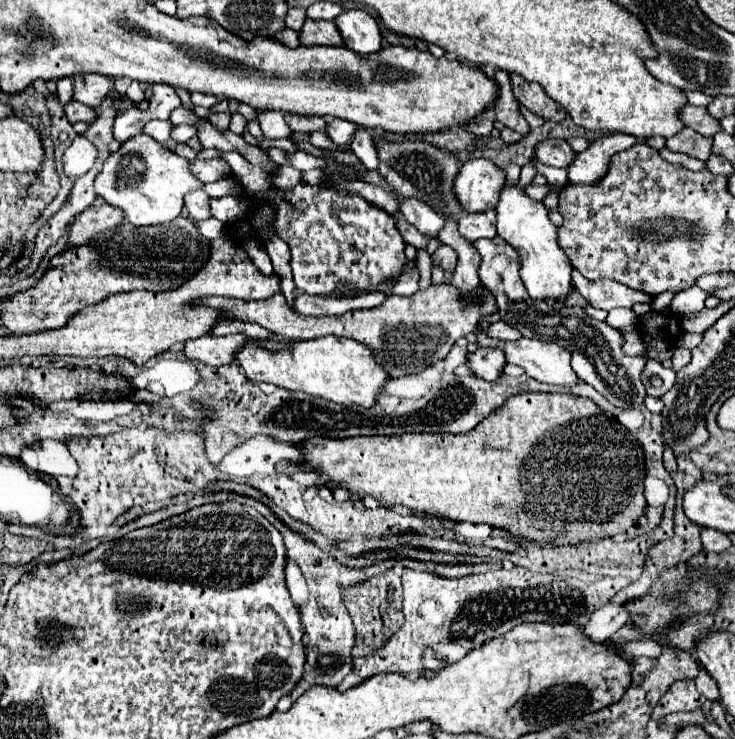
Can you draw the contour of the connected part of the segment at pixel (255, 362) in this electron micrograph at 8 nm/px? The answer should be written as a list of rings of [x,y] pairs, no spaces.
[[[321,337],[311,341],[281,343],[279,339],[245,345],[235,359],[253,383],[271,383],[289,391],[303,391],[339,405],[357,405],[371,409],[377,395],[389,381],[389,373],[375,361],[375,353],[353,339]]]

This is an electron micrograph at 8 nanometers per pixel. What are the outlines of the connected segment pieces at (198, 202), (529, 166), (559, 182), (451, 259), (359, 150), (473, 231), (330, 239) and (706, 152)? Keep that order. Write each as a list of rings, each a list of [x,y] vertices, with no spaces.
[[[193,191],[187,195],[187,201],[185,201],[185,207],[191,215],[191,219],[195,221],[203,221],[203,219],[209,219],[211,217],[211,209],[209,209],[209,195],[205,191]]]
[[[528,161],[522,168],[519,177],[519,185],[526,189],[531,184],[533,178],[537,174],[537,171],[532,162]]]
[[[535,161],[535,165],[537,165],[537,171],[539,171],[541,175],[545,175],[545,177],[547,177],[547,181],[549,181],[551,185],[555,185],[555,187],[563,189],[563,187],[569,183],[569,177],[567,177],[567,169],[543,167],[543,165],[541,165],[541,163],[537,163],[537,161]]]
[[[441,245],[435,253],[433,253],[433,263],[439,263],[441,267],[443,267],[443,271],[447,271],[447,269],[455,269],[455,261],[457,261],[457,253],[451,249],[451,247],[447,247],[447,245]]]
[[[359,129],[353,143],[351,151],[365,163],[367,169],[377,169],[379,167],[379,155],[371,143],[371,131],[369,129]]]
[[[485,211],[485,213],[463,213],[457,217],[459,223],[459,233],[469,239],[469,241],[477,241],[477,239],[491,239],[497,235],[495,229],[495,211]]]
[[[299,183],[291,193],[271,187],[253,201],[269,201],[277,207],[273,227],[291,249],[293,279],[299,293],[327,295],[337,289],[373,291],[381,281],[397,275],[407,261],[405,243],[393,215],[359,195],[339,193],[327,185],[311,187]]]
[[[685,127],[667,139],[667,149],[707,161],[711,157],[711,139],[695,133],[691,127]]]

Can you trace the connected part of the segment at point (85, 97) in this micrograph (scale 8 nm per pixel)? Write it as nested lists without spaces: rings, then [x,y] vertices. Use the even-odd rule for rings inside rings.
[[[79,73],[73,77],[75,89],[73,89],[73,99],[79,103],[85,103],[89,107],[99,107],[103,99],[115,95],[115,79],[103,77],[97,73]]]

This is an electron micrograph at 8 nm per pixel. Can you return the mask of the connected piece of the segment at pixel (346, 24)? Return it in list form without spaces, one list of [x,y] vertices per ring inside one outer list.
[[[363,9],[343,11],[335,19],[335,23],[343,35],[345,47],[349,47],[351,51],[359,55],[371,55],[381,49],[383,35],[381,35],[377,19],[371,13]]]

